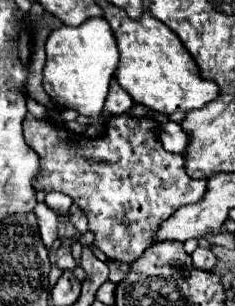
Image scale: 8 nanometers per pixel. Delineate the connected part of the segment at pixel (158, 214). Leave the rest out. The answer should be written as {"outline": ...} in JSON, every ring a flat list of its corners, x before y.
{"outline":[[30,113,24,119,24,139,38,153,40,159,40,171,34,179,34,187,38,191,60,191,72,197,72,201,88,217,88,227,94,233,94,245,104,251,108,259,134,263,134,259,138,259,144,249,152,245,152,235,158,231,164,219,168,219,178,207,186,203,196,203,206,193,206,179,190,179,184,167,178,167,178,155,168,153,158,141,154,131,156,125,158,123,150,117,132,119,128,115,116,115,106,123,104,131,96,139,77,134,74,135,75,139,70,138,71,141,68,141,66,131,58,129,58,125,52,125,52,121,36,119]]}

